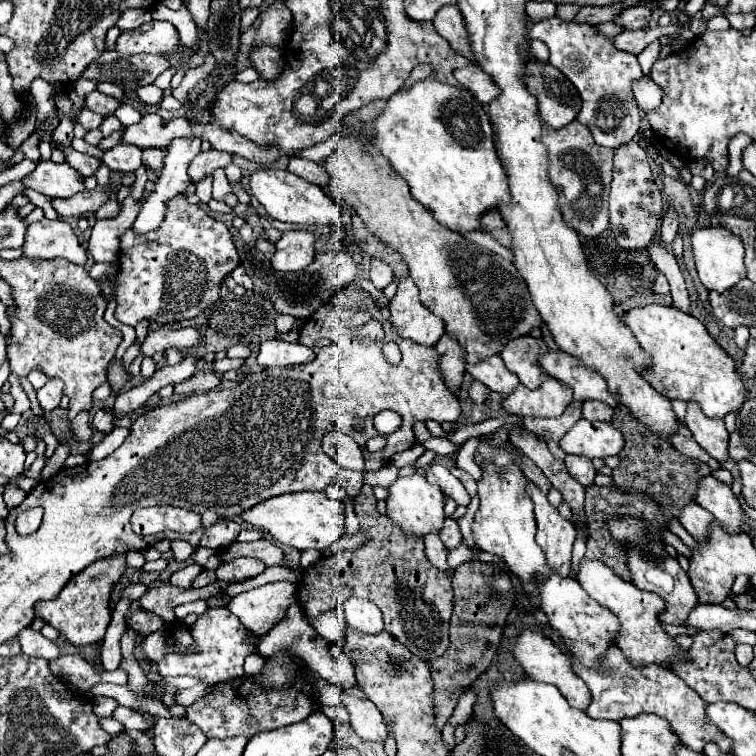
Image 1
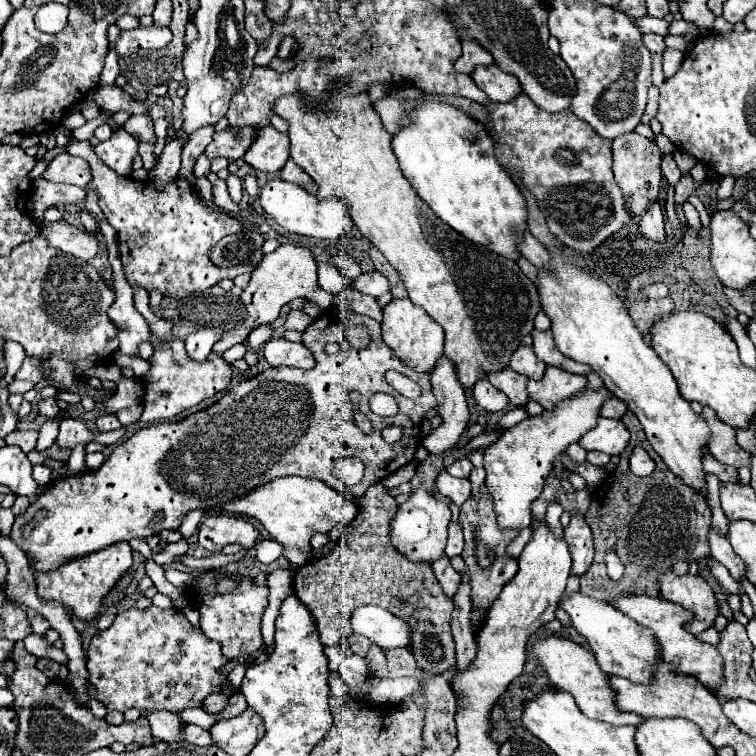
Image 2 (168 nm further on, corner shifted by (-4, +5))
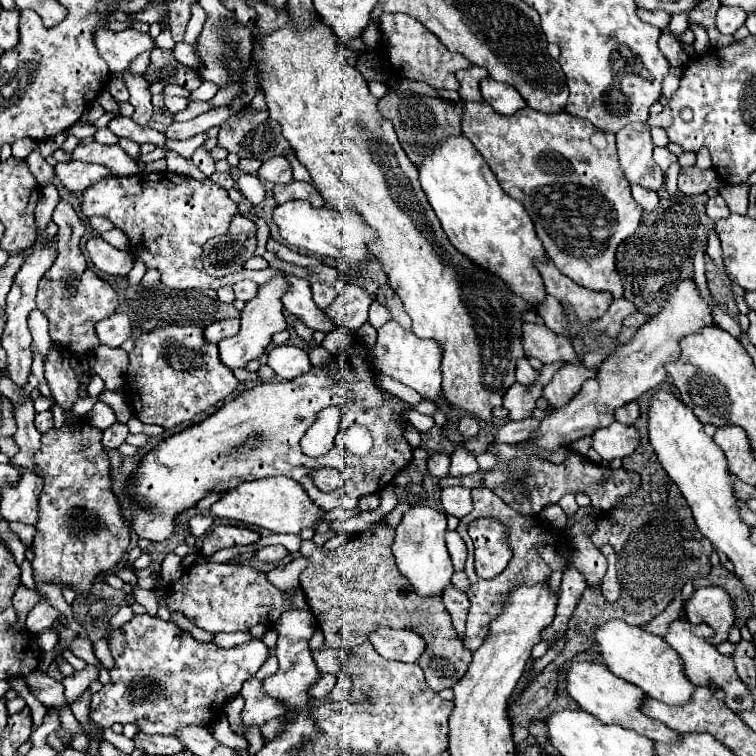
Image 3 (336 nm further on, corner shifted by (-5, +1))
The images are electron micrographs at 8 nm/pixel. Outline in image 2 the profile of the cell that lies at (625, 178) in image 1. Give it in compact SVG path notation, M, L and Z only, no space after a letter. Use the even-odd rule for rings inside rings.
M630 132L630 134L618 136L612 142L612 156L614 156L614 176L622 190L626 208L632 214L632 220L640 222L640 218L644 216L644 210L648 210L652 202L658 202L658 192L660 192L660 182L662 182L662 174L660 174L662 154L652 140L638 136L636 132Z

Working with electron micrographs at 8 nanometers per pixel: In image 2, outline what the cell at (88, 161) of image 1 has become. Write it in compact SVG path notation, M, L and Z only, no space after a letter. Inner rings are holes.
M72 132L68 134L66 152L84 158L92 168L90 186L98 190L98 204L108 222L118 232L120 260L126 280L132 288L144 288L146 292L158 290L162 296L168 298L186 298L192 292L212 288L222 278L236 278L238 274L248 270L246 266L212 266L212 262L208 260L212 246L224 236L240 232L242 224L232 216L224 216L206 208L198 192L186 180L176 178L162 194L154 194L146 182L134 182L132 178L120 176L112 168L104 166L104 162L96 158L92 146L86 140L76 140Z

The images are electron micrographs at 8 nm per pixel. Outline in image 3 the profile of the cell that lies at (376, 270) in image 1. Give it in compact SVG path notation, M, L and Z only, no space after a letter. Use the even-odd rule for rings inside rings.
M345 284L341 294L323 312L331 318L335 326L345 326L355 332L367 322L367 310L371 302L371 296L361 286Z

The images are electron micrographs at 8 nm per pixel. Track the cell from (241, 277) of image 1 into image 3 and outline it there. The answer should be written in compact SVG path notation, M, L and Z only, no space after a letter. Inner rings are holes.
M243 280L243 282L237 282L237 284L233 286L233 290L235 290L235 296L237 296L237 300L249 302L249 300L253 300L253 298L257 296L257 290L259 290L259 286L257 286L255 282L251 282L251 280Z

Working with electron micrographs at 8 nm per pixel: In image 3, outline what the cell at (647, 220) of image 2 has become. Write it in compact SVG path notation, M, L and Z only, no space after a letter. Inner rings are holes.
M631 186L631 192L633 192L633 198L645 208L645 210L653 210L659 202L657 198L657 192L653 190L645 190L643 186Z

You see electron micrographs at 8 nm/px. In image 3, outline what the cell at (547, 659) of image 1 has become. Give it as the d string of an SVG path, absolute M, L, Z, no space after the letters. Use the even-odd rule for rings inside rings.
M573 662L571 668L567 670L567 692L569 696L581 706L581 710L597 716L605 724L619 724L623 728L635 730L641 736L647 736L649 740L655 742L665 742L665 744L677 744L679 732L667 728L663 722L651 720L641 712L641 698L645 692L631 682L625 682L609 672L605 664L595 664L595 662Z

